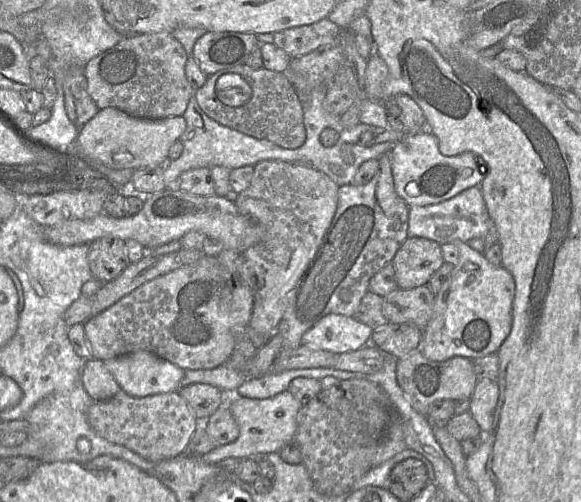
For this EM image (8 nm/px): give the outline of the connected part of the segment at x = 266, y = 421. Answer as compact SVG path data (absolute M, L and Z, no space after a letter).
M288 390L266 399L246 398L225 391L222 393L224 405L234 417L240 434L233 443L217 447L202 455L200 458L204 462L217 464L228 458L259 458L262 455L278 453L286 444L294 441L301 404Z

